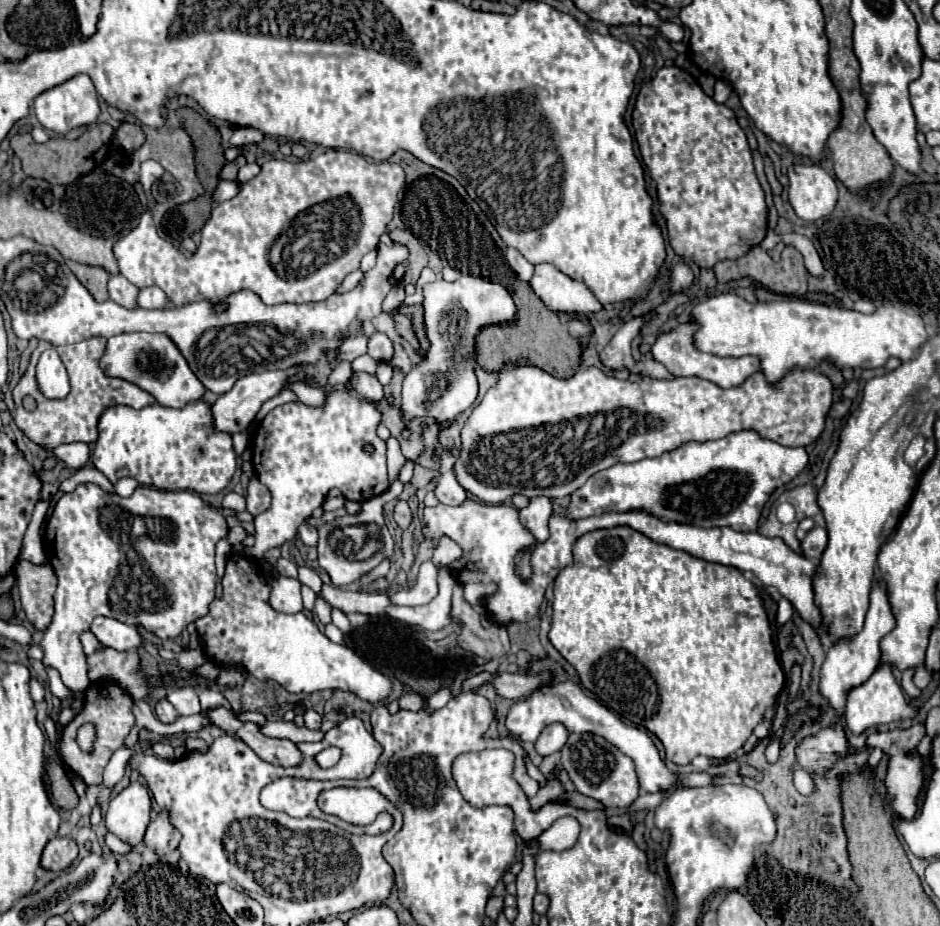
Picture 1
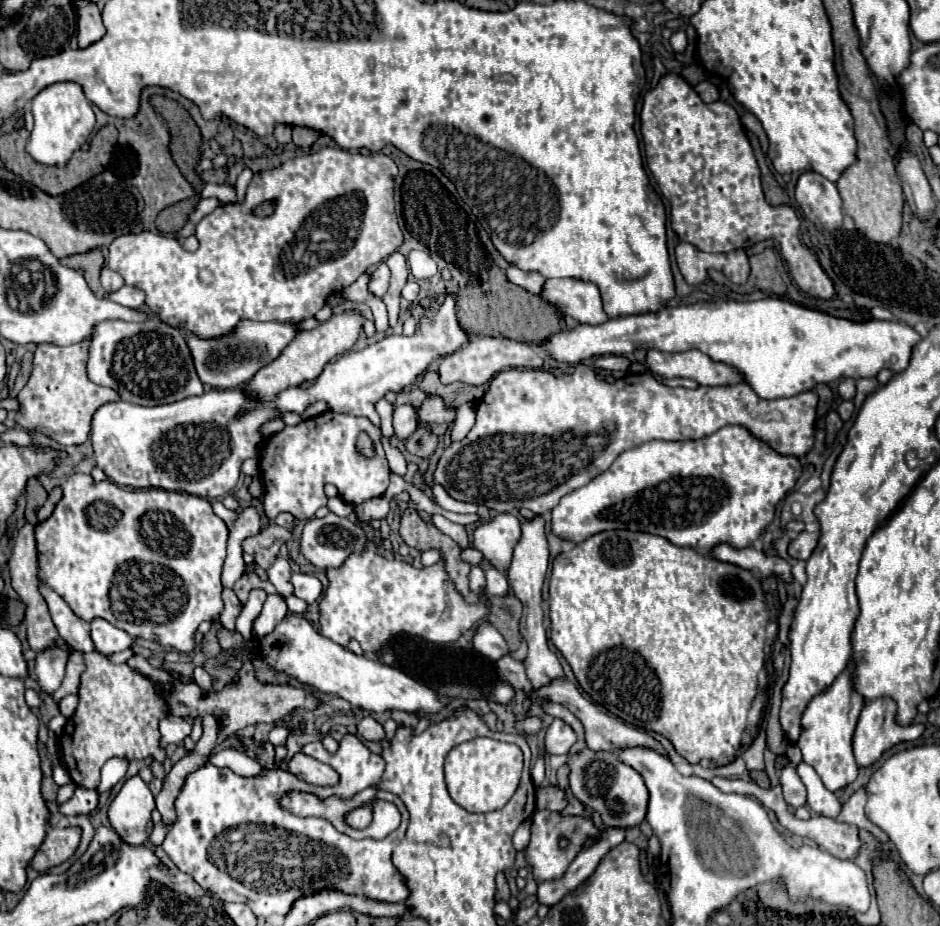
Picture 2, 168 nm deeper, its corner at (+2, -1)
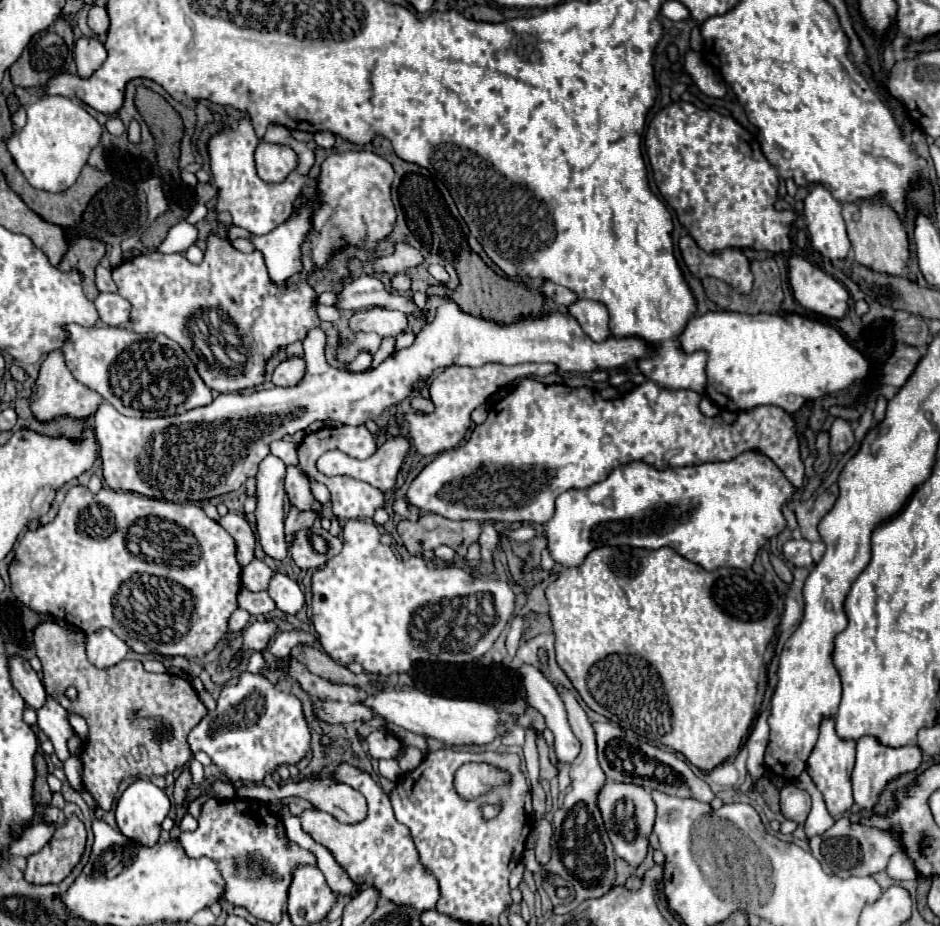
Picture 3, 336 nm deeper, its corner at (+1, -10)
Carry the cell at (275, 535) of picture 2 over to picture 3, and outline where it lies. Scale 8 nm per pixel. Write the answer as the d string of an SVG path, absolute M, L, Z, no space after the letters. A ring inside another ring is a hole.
M291 508L289 510L291 516L285 518L285 526L287 526L287 542L291 542L293 532L301 530L301 528L311 528L313 522L317 520L317 510L299 510L299 508Z

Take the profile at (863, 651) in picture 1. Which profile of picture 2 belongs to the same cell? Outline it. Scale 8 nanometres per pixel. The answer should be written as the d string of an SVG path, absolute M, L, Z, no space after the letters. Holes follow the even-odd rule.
M850 661L848 667L842 671L842 675L838 675L836 681L826 691L816 695L808 703L802 715L802 733L796 743L802 751L802 761L814 767L824 787L832 793L852 783L858 775L858 765L852 753L852 733L854 733L862 705L864 705L864 699L860 699L856 691L852 691L852 661Z

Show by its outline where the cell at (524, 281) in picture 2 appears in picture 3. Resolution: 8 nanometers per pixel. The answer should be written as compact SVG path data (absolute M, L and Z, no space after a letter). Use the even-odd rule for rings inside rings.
M545 282L545 294L555 302L555 304L561 304L561 306L569 306L569 304L573 304L573 302L577 302L579 300L579 296L573 292L573 290L569 290L569 288L565 288L565 286L557 286L557 284L553 284L553 282Z

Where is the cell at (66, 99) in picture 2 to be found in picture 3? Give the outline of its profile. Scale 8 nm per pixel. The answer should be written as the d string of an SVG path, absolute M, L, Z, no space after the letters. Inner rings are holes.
M41 96L27 106L25 126L7 136L5 144L13 162L33 188L57 194L75 184L81 168L87 164L89 152L97 146L99 136L99 122L81 104L65 96Z

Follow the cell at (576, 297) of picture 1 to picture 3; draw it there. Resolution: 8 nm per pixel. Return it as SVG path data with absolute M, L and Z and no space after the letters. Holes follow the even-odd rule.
M577 300L575 304L569 306L569 312L577 318L581 328L593 342L603 342L611 336L609 312L601 302Z

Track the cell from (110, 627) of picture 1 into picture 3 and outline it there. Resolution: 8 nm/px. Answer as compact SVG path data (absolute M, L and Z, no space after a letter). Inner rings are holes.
M99 628L97 632L87 636L87 658L97 668L115 666L125 658L129 646L117 638L109 628Z

